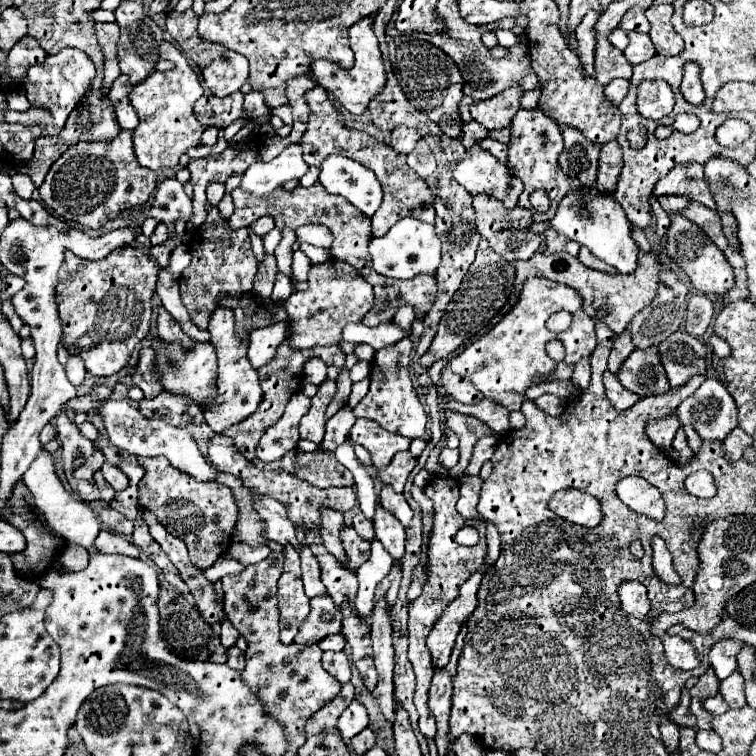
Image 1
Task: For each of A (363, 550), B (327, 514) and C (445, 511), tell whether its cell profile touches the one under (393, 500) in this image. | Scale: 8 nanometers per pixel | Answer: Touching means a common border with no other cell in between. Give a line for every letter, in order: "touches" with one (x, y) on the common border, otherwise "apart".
A: apart
B: apart
C: apart

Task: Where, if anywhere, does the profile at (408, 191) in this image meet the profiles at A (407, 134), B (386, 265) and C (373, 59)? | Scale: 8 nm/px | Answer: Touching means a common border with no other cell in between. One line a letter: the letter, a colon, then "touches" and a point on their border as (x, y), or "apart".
A: touches (395, 150)
B: touches (399, 220)
C: touches (322, 87)

